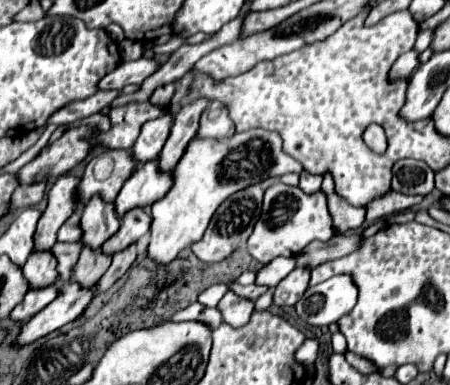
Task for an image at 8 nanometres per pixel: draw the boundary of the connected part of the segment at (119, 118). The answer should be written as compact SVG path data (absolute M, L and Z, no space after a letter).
M148 101L116 107L110 111L112 129L108 133L100 133L96 145L100 143L100 145L106 145L108 149L130 149L140 135L140 127L162 113L164 111L160 107Z

